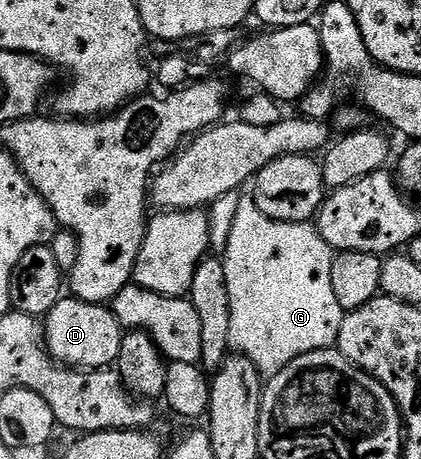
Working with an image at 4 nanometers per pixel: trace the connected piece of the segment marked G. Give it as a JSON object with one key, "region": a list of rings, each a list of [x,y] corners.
{"region":[[[241,199],[238,214],[226,250],[222,253],[226,270],[226,290],[230,294],[230,338],[232,348],[254,362],[261,377],[271,378],[286,370],[294,358],[310,354],[314,350],[333,347],[338,338],[346,313],[334,298],[334,286],[330,282],[330,270],[334,249],[322,238],[315,223],[287,224],[266,218],[258,210],[255,200]]]}

